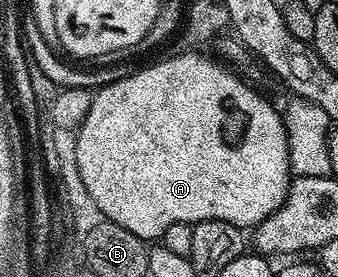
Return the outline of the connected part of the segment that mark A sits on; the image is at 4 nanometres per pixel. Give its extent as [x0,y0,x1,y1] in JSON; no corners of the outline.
[75,52,291,240]

